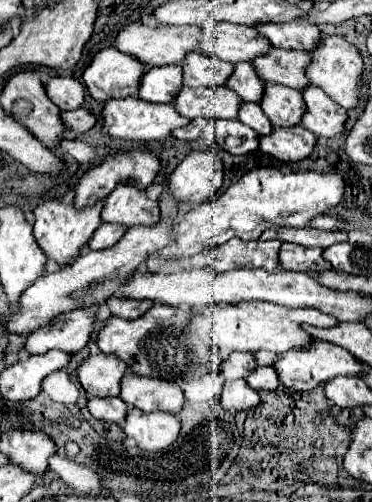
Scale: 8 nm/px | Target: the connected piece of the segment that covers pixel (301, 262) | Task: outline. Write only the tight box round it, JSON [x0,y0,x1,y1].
[279,242,331,272]

